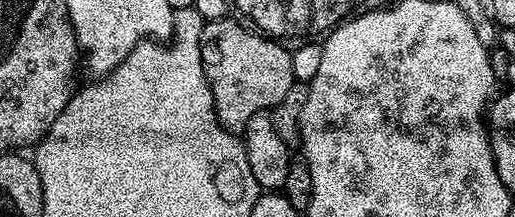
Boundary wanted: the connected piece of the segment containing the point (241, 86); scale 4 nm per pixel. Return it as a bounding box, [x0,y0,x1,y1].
[198,18,296,130]

